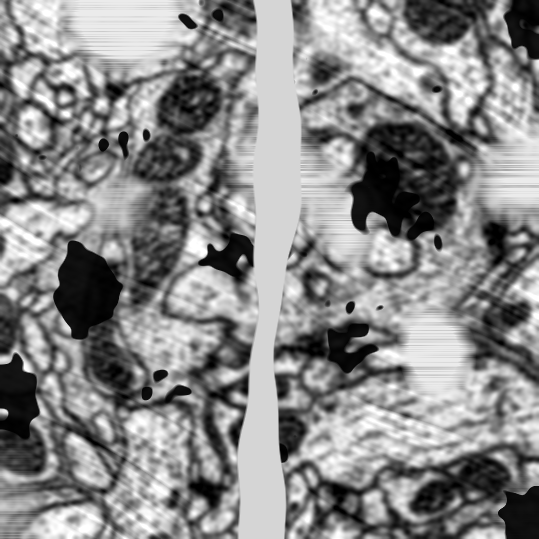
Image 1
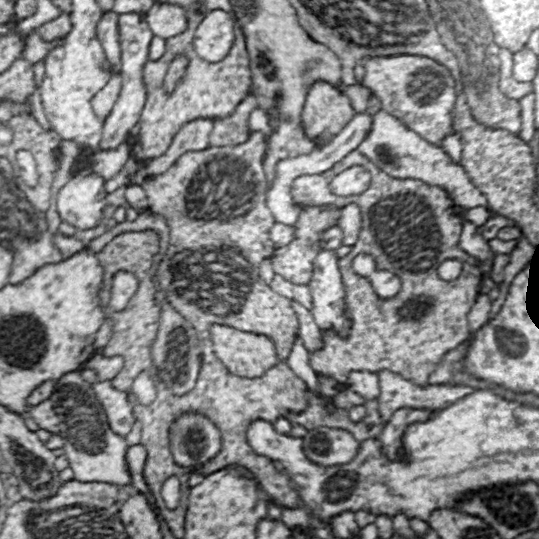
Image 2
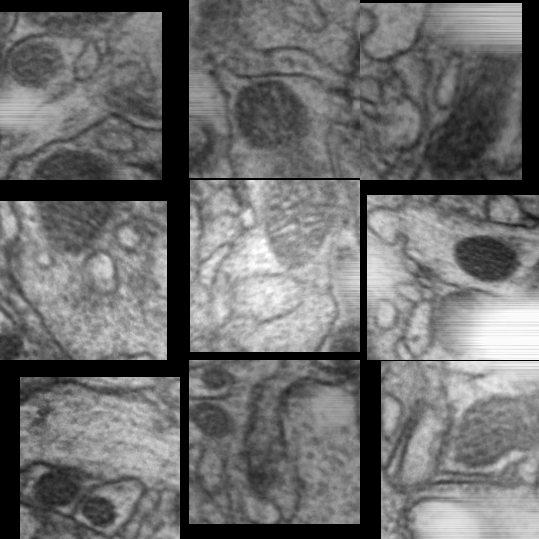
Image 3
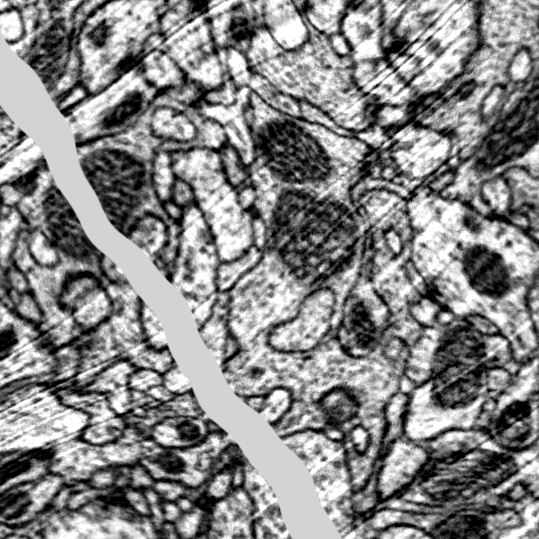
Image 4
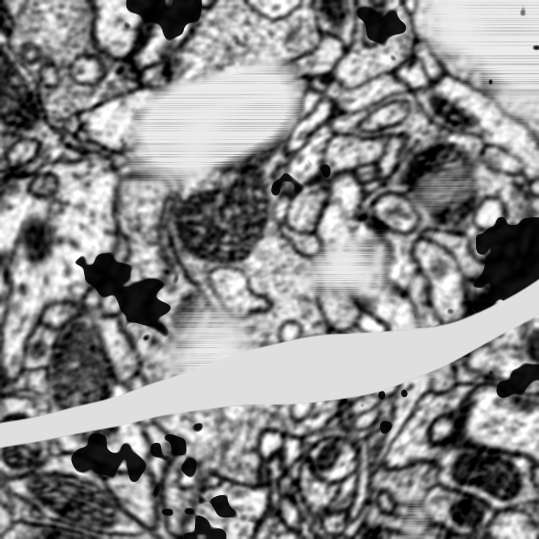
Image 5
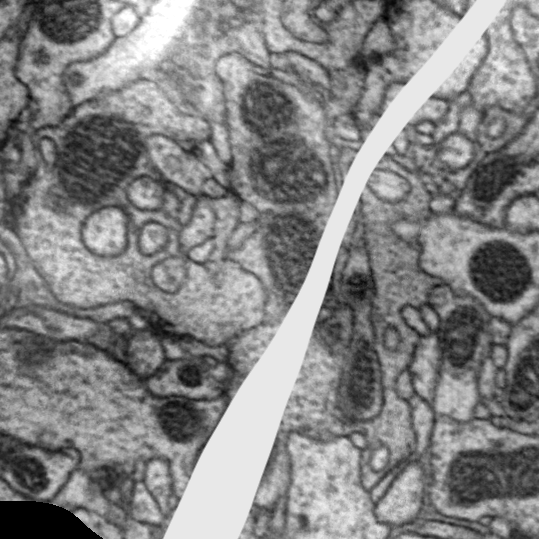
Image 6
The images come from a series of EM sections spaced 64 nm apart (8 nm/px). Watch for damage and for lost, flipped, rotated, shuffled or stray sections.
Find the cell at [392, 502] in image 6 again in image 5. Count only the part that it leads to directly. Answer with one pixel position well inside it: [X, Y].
[132, 493]

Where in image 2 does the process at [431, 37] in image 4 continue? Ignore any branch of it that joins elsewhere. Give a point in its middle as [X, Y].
[75, 71]

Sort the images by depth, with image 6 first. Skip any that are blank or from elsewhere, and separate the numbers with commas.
6, 1, 3, 2, 4, 5

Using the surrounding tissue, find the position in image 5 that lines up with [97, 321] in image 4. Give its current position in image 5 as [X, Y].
[432, 275]

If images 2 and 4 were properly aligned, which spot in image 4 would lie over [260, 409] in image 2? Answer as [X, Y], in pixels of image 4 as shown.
[277, 384]

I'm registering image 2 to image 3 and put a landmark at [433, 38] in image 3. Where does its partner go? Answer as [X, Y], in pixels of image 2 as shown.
[38, 131]

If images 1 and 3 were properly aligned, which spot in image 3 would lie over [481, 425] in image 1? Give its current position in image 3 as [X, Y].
[58, 443]

